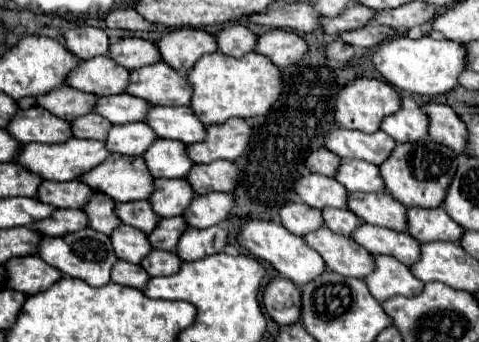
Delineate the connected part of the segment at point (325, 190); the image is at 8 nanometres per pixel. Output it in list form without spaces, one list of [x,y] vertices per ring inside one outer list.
[[[311,173],[303,179],[299,179],[299,185],[295,185],[295,191],[311,207],[317,207],[317,209],[325,209],[325,207],[347,209],[349,191],[339,181],[335,181],[331,177]]]

